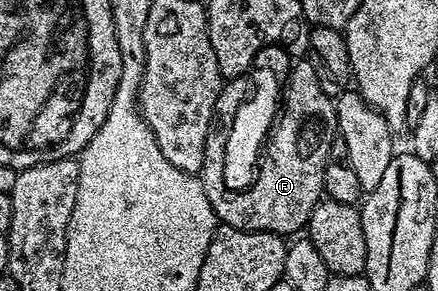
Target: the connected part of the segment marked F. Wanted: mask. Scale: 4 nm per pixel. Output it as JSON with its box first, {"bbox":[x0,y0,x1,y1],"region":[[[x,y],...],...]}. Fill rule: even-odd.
{"bbox":[210,58,338,238],"region":[[[298,58],[291,63],[280,111],[262,146],[253,182],[243,192],[236,192],[234,200],[225,194],[210,200],[225,227],[241,232],[274,232],[286,238],[309,225],[312,210],[324,196],[324,170],[331,163],[330,151],[334,144],[336,148],[338,136],[338,109],[329,95],[309,59]]]}

